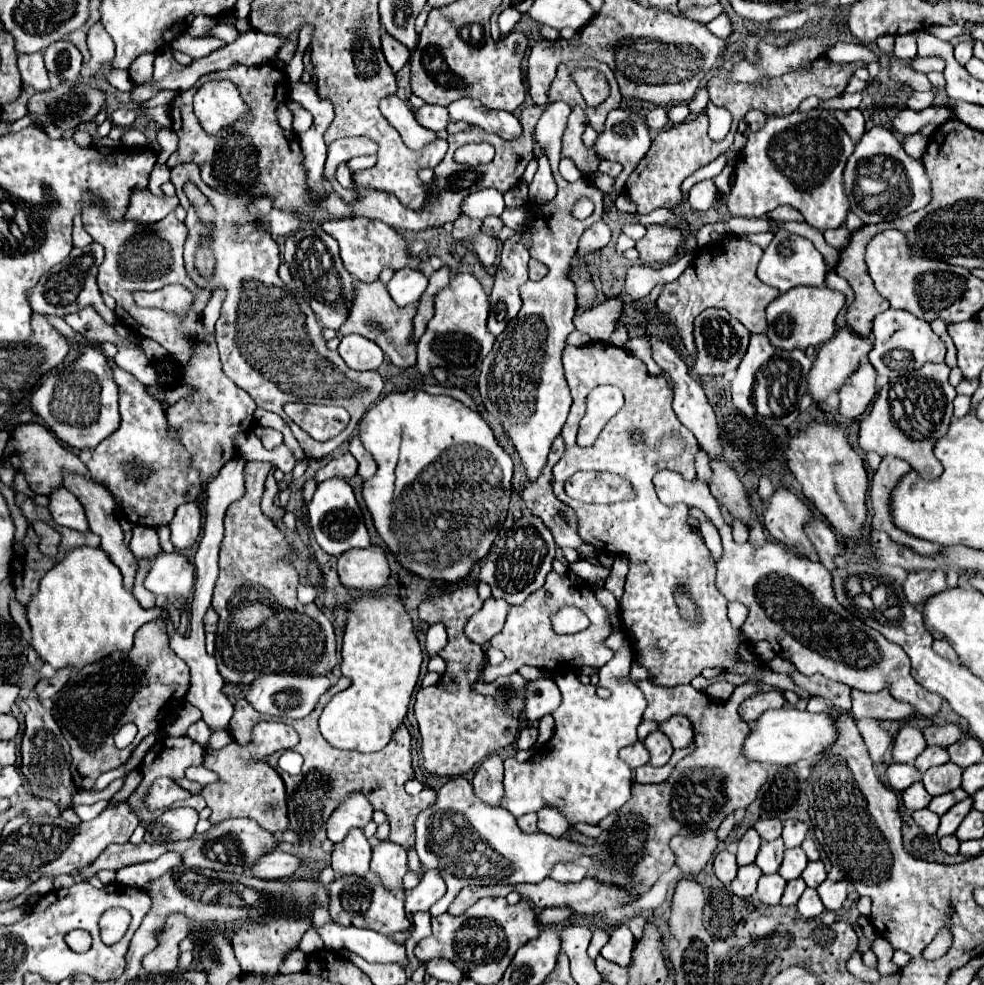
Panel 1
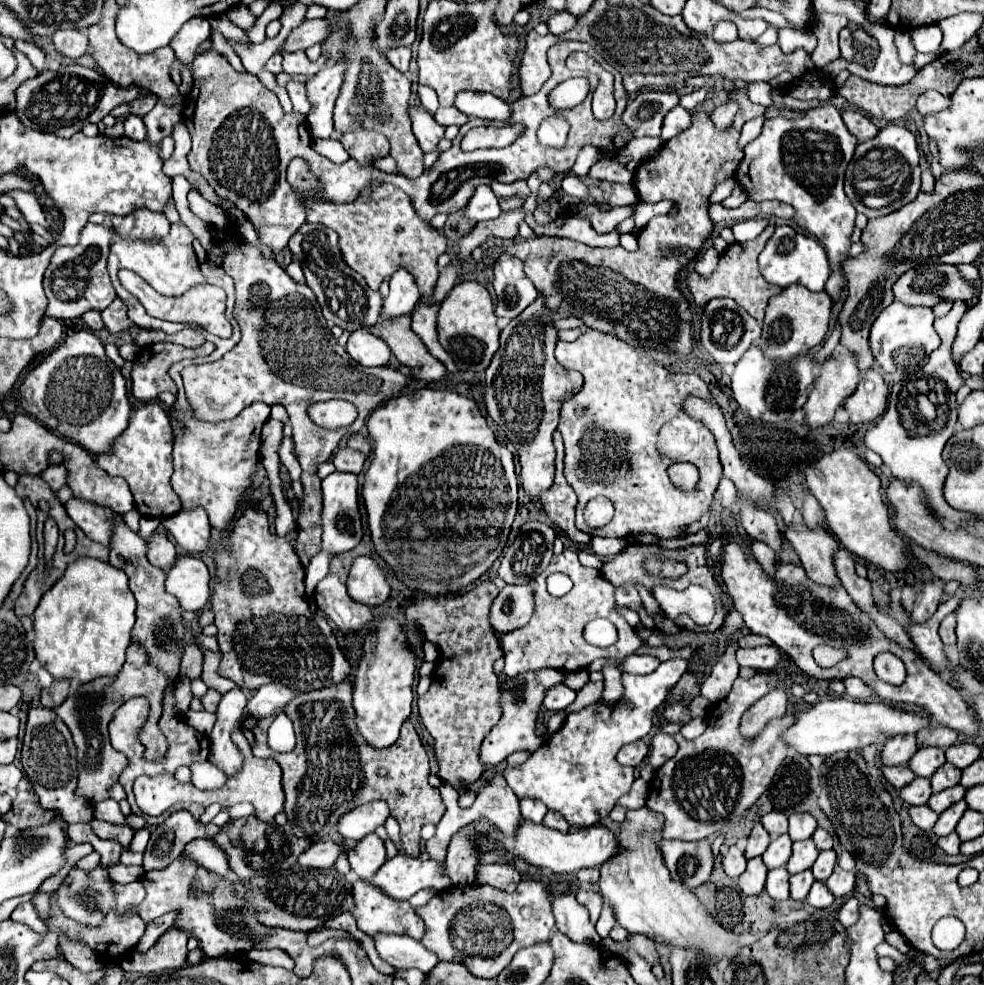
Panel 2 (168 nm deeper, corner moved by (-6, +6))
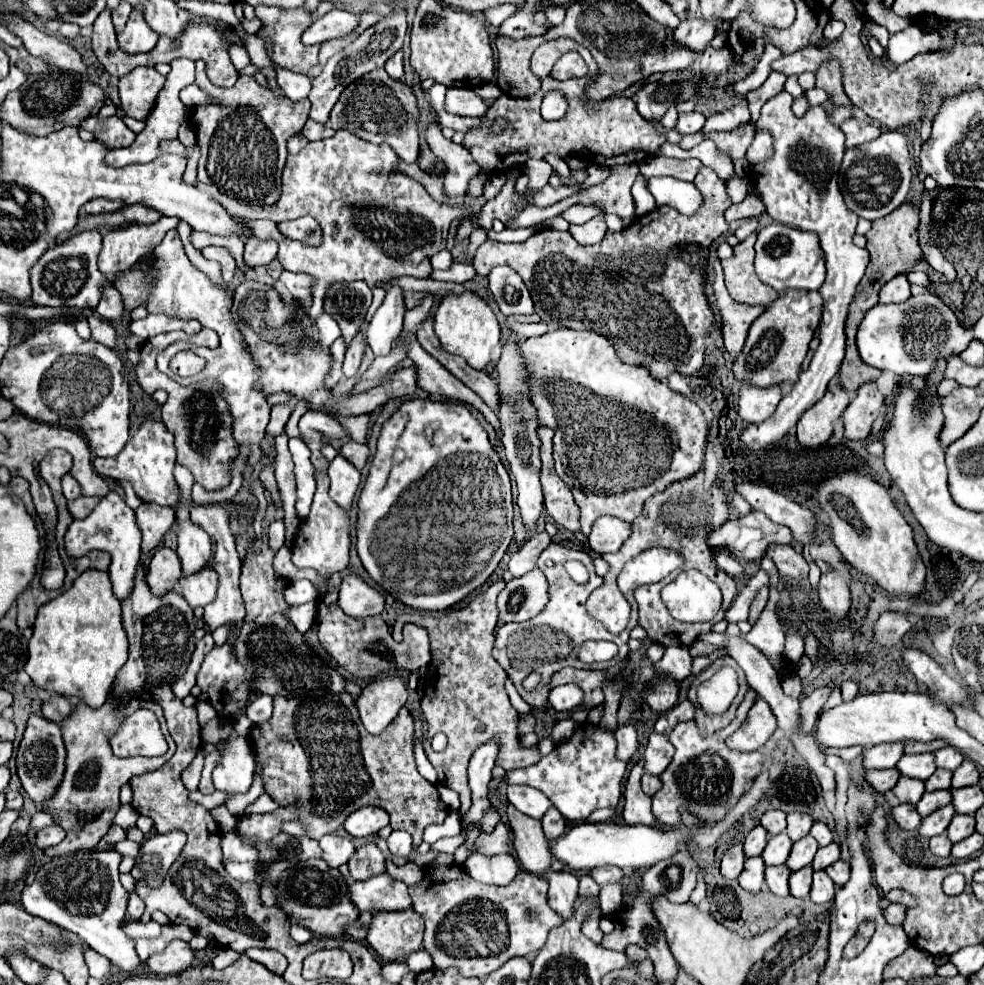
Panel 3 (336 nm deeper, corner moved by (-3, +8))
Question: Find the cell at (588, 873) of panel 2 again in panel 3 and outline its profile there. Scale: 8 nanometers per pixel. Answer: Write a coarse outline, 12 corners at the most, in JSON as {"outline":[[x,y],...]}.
{"outline":[[618,867],[590,871],[594,881],[604,887],[620,883],[624,871]]}

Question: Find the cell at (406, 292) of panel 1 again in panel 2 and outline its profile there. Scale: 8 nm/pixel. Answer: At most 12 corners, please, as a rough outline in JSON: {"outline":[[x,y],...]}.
{"outline":[[407,269],[391,277],[383,317],[411,313],[421,297]]}

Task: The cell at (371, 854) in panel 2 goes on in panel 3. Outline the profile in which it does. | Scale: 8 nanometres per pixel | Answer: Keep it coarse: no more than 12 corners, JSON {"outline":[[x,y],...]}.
{"outline":[[374,843],[348,861],[354,881],[386,871],[386,857]]}

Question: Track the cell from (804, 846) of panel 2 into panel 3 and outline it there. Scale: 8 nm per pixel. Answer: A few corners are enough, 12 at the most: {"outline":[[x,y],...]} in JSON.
{"outline":[[810,835],[794,843],[786,865],[810,865],[818,843]]}

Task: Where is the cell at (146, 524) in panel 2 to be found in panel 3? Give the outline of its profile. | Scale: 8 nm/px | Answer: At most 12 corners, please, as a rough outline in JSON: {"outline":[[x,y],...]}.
{"outline":[[108,493],[64,535],[74,559],[108,551],[120,603],[130,599],[140,535],[134,511]]}

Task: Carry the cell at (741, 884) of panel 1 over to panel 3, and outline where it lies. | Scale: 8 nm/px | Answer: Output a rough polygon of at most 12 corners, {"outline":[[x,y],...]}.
{"outline":[[762,857],[744,863],[740,885],[750,893],[764,889]]}

